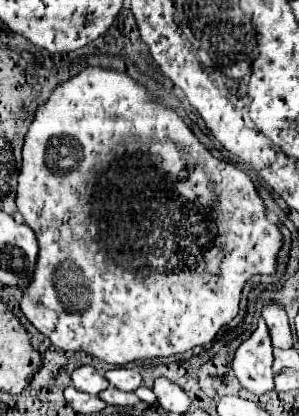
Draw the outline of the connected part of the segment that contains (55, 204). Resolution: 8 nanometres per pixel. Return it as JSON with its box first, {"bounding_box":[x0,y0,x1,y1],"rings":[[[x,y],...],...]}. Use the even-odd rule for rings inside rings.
{"bounding_box":[16,67,282,367],"rings":[[[86,67],[76,77],[64,83],[58,83],[52,95],[48,97],[48,101],[36,109],[34,121],[28,127],[28,133],[24,135],[22,165],[18,171],[16,207],[22,213],[26,225],[34,229],[40,245],[36,269],[20,301],[22,313],[42,335],[46,335],[52,341],[54,347],[64,351],[84,351],[98,357],[100,361],[106,361],[118,367],[134,361],[180,355],[198,345],[210,343],[216,337],[216,333],[238,315],[244,283],[254,275],[276,273],[278,251],[282,249],[282,231],[276,223],[268,221],[264,201],[254,189],[254,183],[250,181],[250,177],[244,171],[236,169],[234,165],[212,157],[212,153],[188,129],[184,119],[172,107],[158,103],[156,97],[144,89],[144,85],[140,85],[138,81],[134,81],[130,75],[122,71],[102,69],[102,67]],[[54,161],[76,161],[76,165],[70,167],[68,171],[54,173]],[[96,209],[98,209],[96,221],[102,221],[100,247],[96,247],[94,239],[88,235],[88,221],[92,219],[92,213],[96,213]],[[68,265],[72,265],[72,269],[76,271],[70,271],[70,279],[64,279],[64,267],[68,269]]]}

